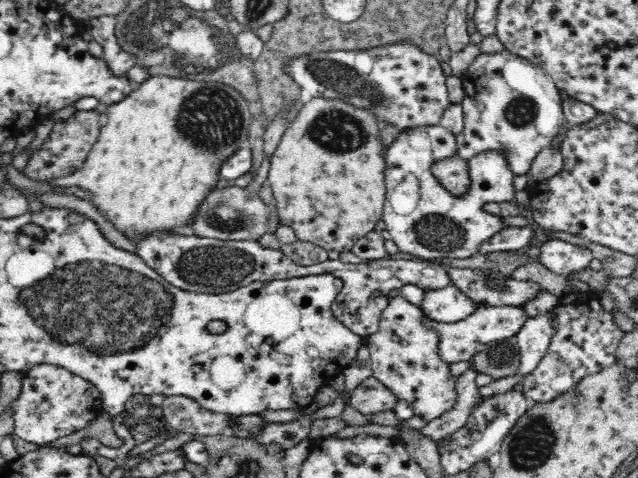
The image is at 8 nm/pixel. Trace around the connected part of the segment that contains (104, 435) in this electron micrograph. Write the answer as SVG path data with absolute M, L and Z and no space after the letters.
M104 412L93 421L90 421L83 429L78 429L65 437L51 441L45 446L49 446L49 448L66 448L71 447L73 444L78 444L83 439L97 439L97 441L105 445L115 446L119 443L119 437L113 429L111 417L112 415L109 412Z

